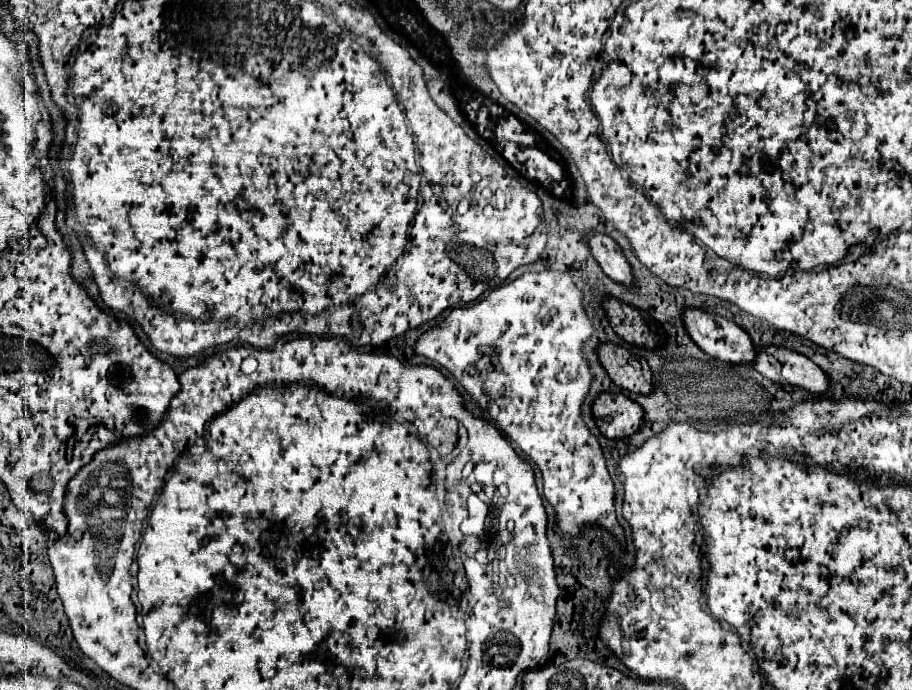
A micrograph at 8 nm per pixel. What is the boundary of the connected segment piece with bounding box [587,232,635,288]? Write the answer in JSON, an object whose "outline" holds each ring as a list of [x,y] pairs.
{"outline":[[[587,234],[593,258],[597,260],[597,264],[603,268],[603,272],[613,278],[615,282],[627,286],[627,288],[635,288],[635,276],[633,276],[633,268],[629,264],[629,260],[625,258],[621,246],[607,234]]]}

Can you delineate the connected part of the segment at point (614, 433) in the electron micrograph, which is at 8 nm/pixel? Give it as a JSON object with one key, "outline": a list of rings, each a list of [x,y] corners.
{"outline":[[[601,394],[593,404],[593,416],[605,438],[621,440],[637,434],[643,426],[643,408],[623,394]]]}

